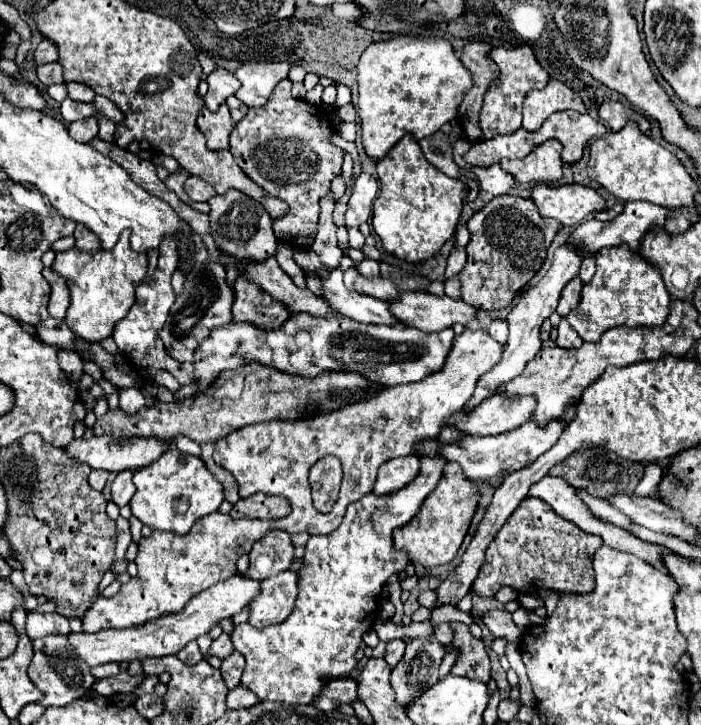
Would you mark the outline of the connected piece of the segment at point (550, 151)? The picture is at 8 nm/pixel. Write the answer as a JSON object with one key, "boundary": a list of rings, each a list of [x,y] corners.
{"boundary":[[[545,141],[543,145],[535,147],[533,153],[529,153],[525,159],[509,161],[501,159],[501,167],[513,175],[515,183],[555,183],[561,179],[561,143],[557,141]]]}

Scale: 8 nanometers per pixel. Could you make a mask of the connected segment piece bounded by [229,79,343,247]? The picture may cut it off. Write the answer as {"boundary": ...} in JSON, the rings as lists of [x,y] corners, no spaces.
{"boundary":[[[283,79],[275,89],[269,101],[263,107],[249,109],[247,115],[235,125],[231,137],[229,137],[229,151],[233,153],[237,165],[245,171],[247,177],[251,177],[265,193],[275,195],[283,199],[289,205],[289,213],[281,219],[273,221],[275,237],[299,247],[311,247],[313,239],[317,235],[317,221],[319,221],[319,199],[329,191],[329,185],[333,177],[341,173],[343,163],[343,149],[335,147],[329,141],[331,135],[331,123],[327,117],[327,111],[323,107],[309,105],[305,99],[295,99],[291,95],[291,81]]]}

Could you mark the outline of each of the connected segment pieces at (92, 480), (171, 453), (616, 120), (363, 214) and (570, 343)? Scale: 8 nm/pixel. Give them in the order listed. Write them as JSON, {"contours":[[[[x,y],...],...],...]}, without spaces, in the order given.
{"contours":[[[[91,471],[91,475],[89,475],[89,479],[87,479],[87,481],[89,481],[89,485],[91,485],[93,489],[103,491],[107,477],[109,477],[109,473],[107,473],[107,471]]],[[[169,449],[149,467],[137,469],[133,483],[137,487],[137,493],[129,503],[133,517],[151,529],[177,535],[187,535],[199,517],[217,511],[225,499],[223,485],[207,471],[205,463],[195,455],[181,453],[179,449]]],[[[607,101],[607,103],[603,103],[599,107],[599,117],[605,123],[609,123],[611,131],[619,131],[619,129],[625,127],[627,121],[635,121],[643,133],[649,133],[649,121],[641,113],[637,113],[633,107],[623,105],[619,101]]],[[[359,173],[359,177],[355,179],[353,195],[347,205],[347,227],[359,227],[361,223],[369,221],[377,189],[379,185],[369,173]]],[[[561,319],[559,323],[559,337],[557,337],[557,345],[561,345],[563,349],[577,349],[583,345],[583,339],[577,335],[577,331],[569,325],[567,319]]]]}

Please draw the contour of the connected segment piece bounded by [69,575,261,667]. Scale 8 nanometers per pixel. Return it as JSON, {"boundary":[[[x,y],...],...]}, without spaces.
{"boundary":[[[233,575],[199,595],[195,595],[179,615],[163,615],[161,619],[153,619],[153,623],[143,623],[141,627],[129,627],[129,629],[107,629],[99,633],[69,633],[69,643],[77,651],[81,659],[87,661],[89,667],[103,665],[103,663],[121,663],[121,661],[133,661],[133,659],[147,659],[147,657],[165,657],[179,653],[189,641],[197,639],[199,635],[207,633],[213,625],[217,625],[221,619],[231,617],[239,613],[247,603],[259,593],[261,581],[245,579],[241,575]]]}

